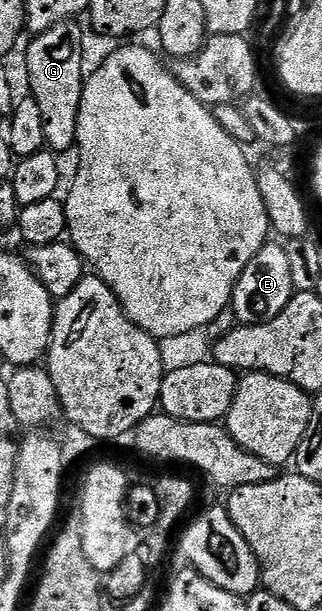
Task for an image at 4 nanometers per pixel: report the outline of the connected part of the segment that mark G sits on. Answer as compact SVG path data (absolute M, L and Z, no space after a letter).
M79 22L59 23L46 33L35 36L26 47L30 71L31 98L42 109L42 122L46 132L47 150L53 153L73 150L76 147L78 113L86 82L84 71L84 31Z

